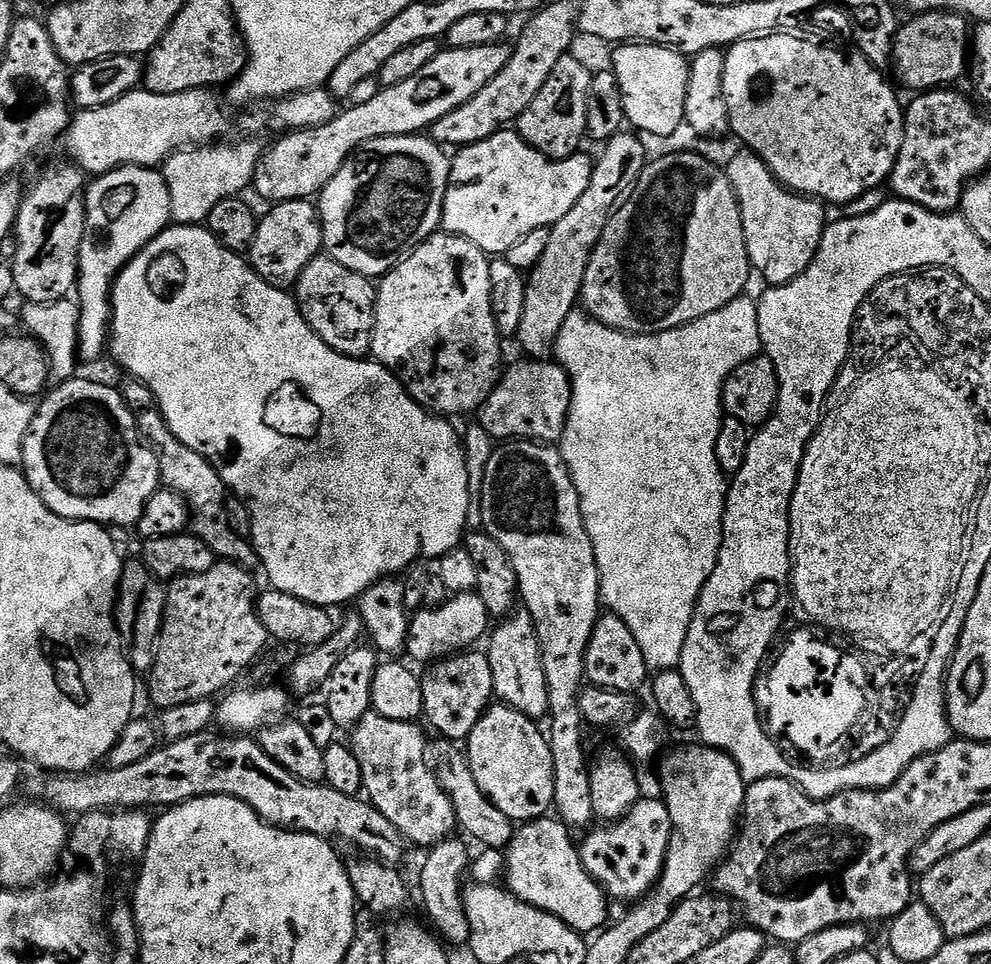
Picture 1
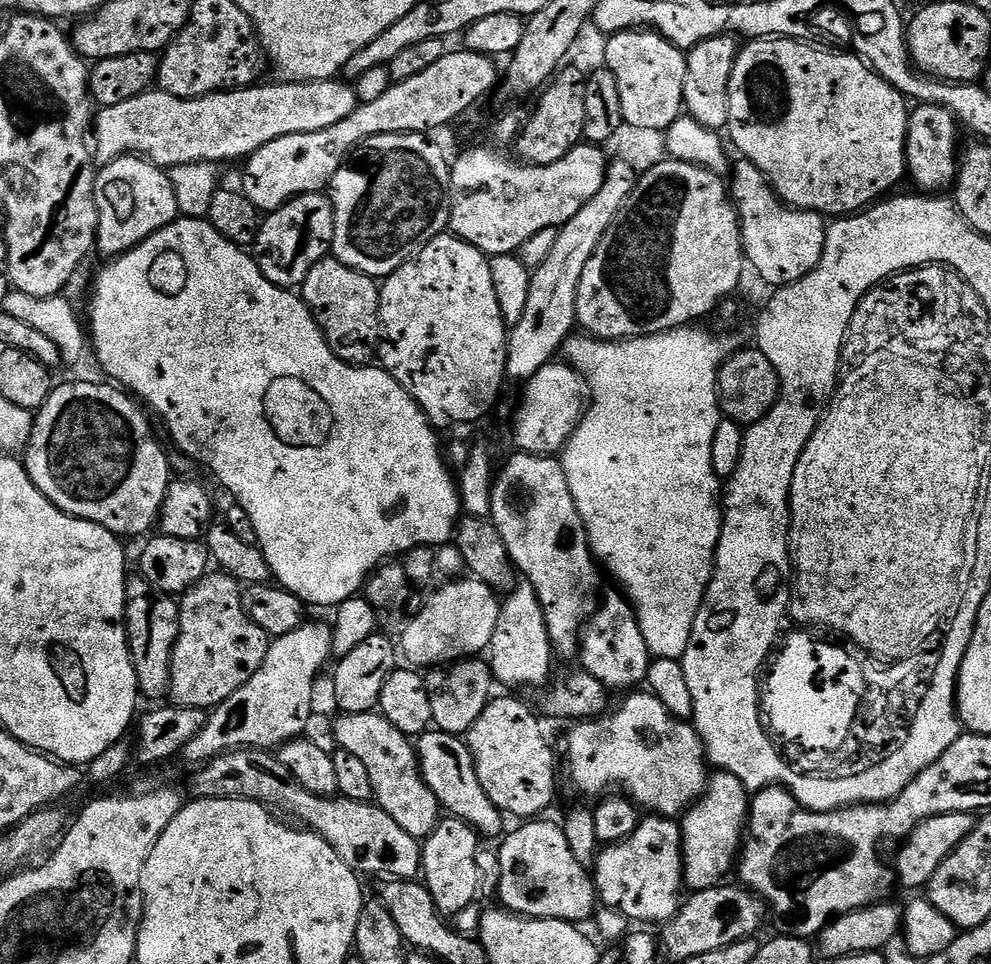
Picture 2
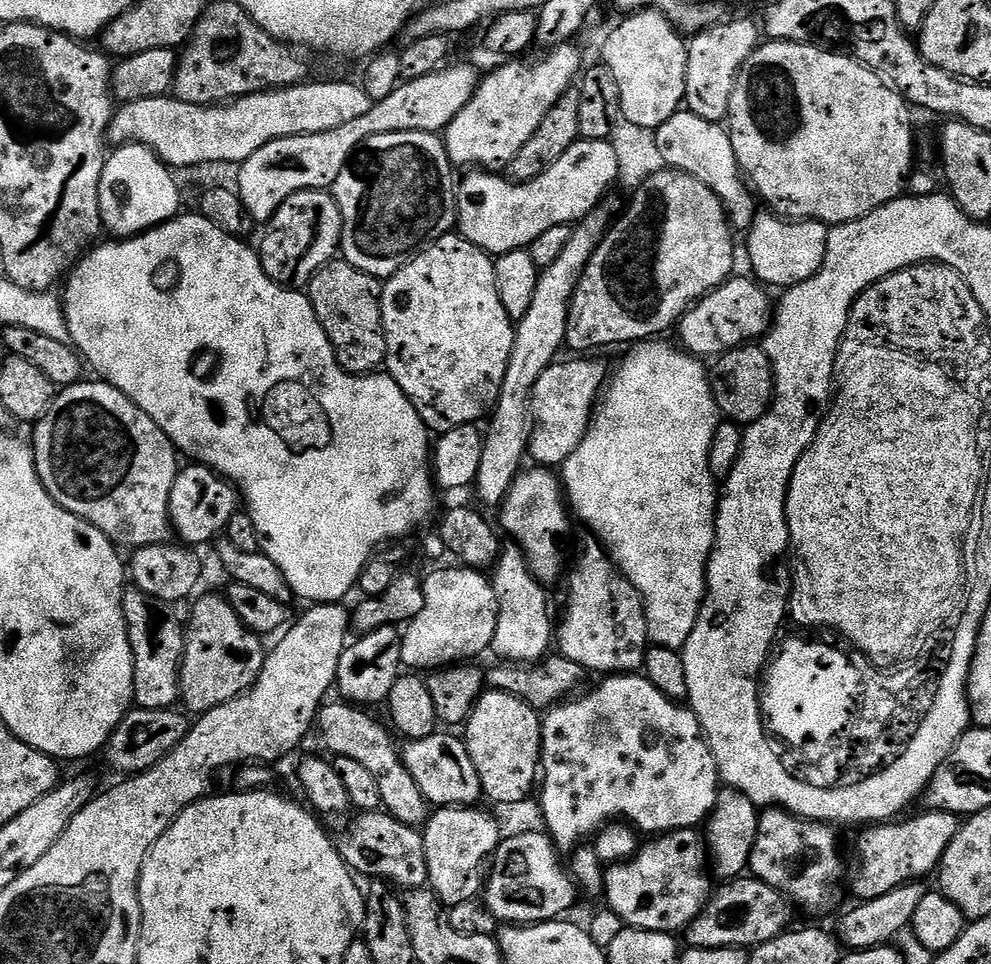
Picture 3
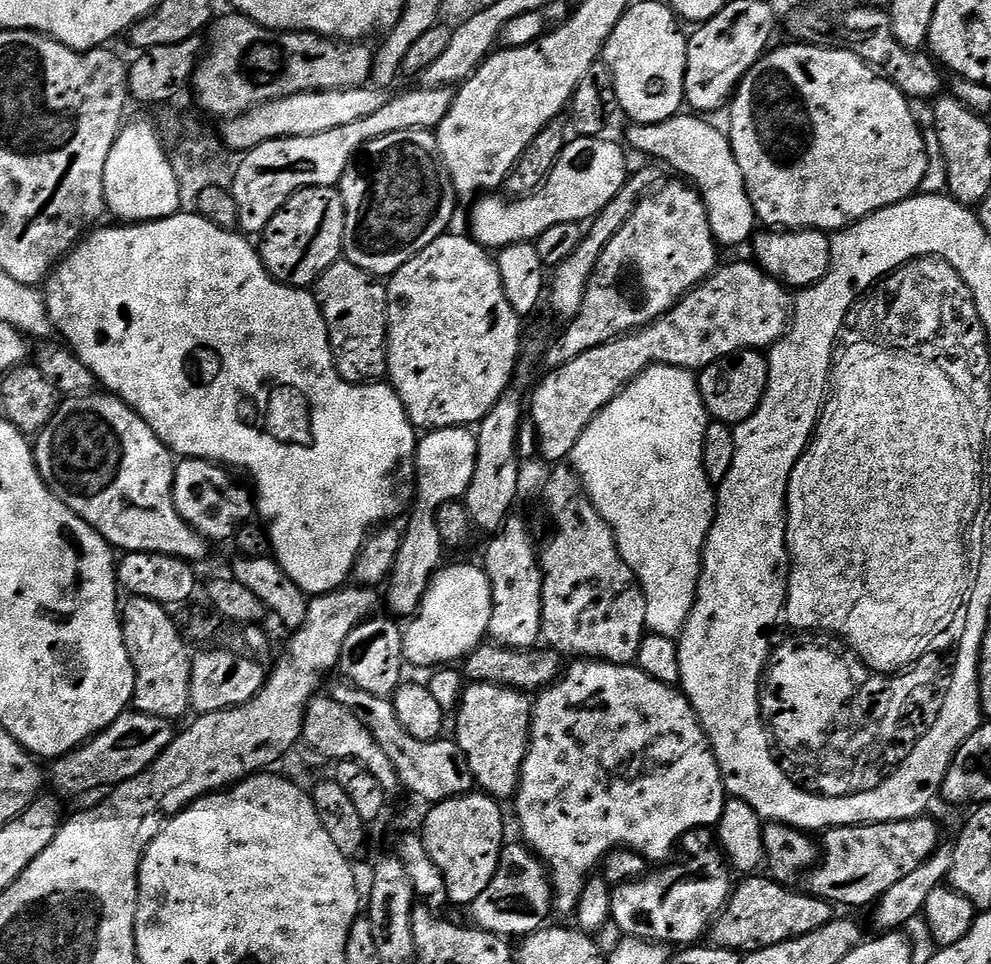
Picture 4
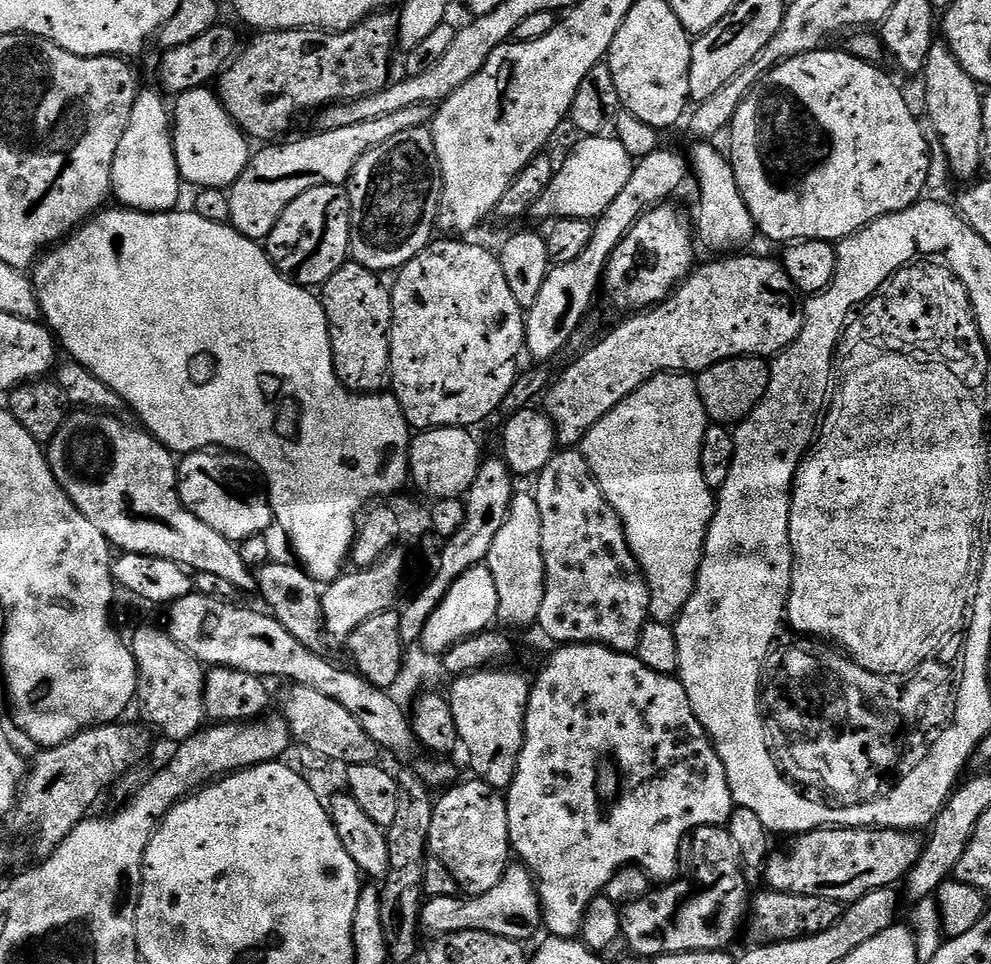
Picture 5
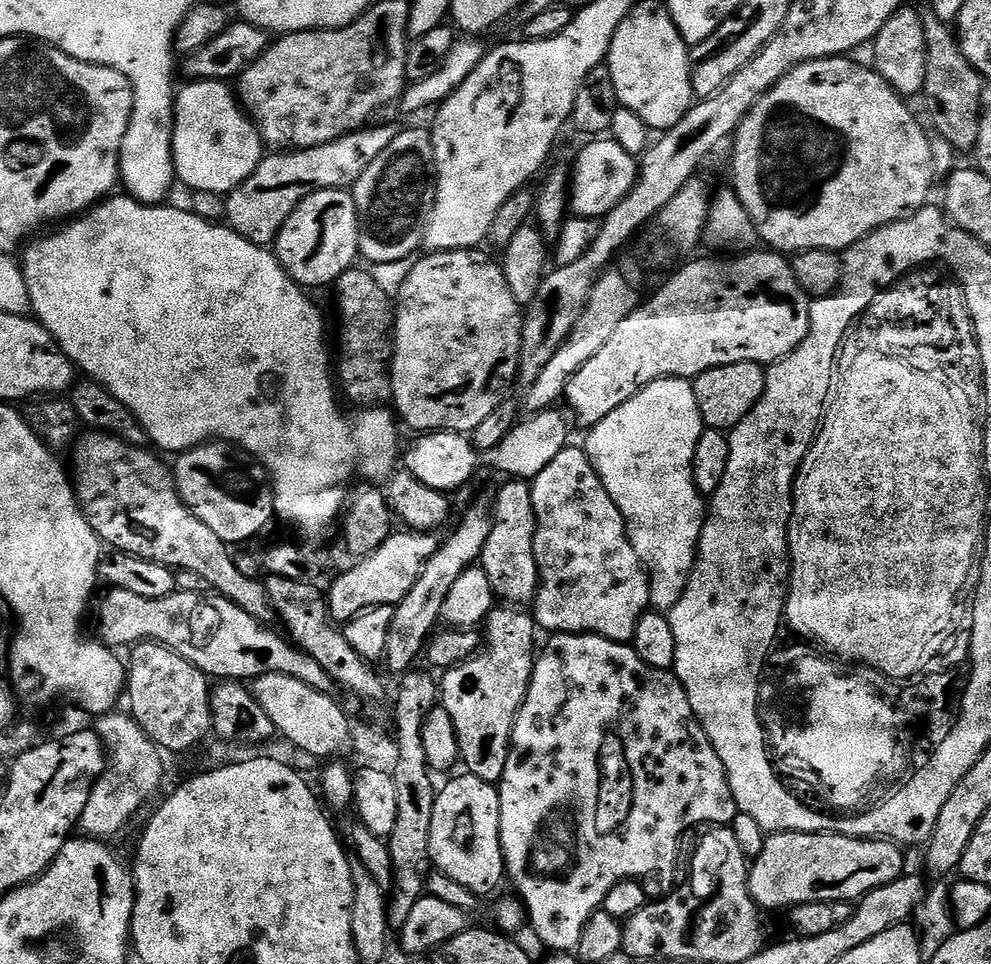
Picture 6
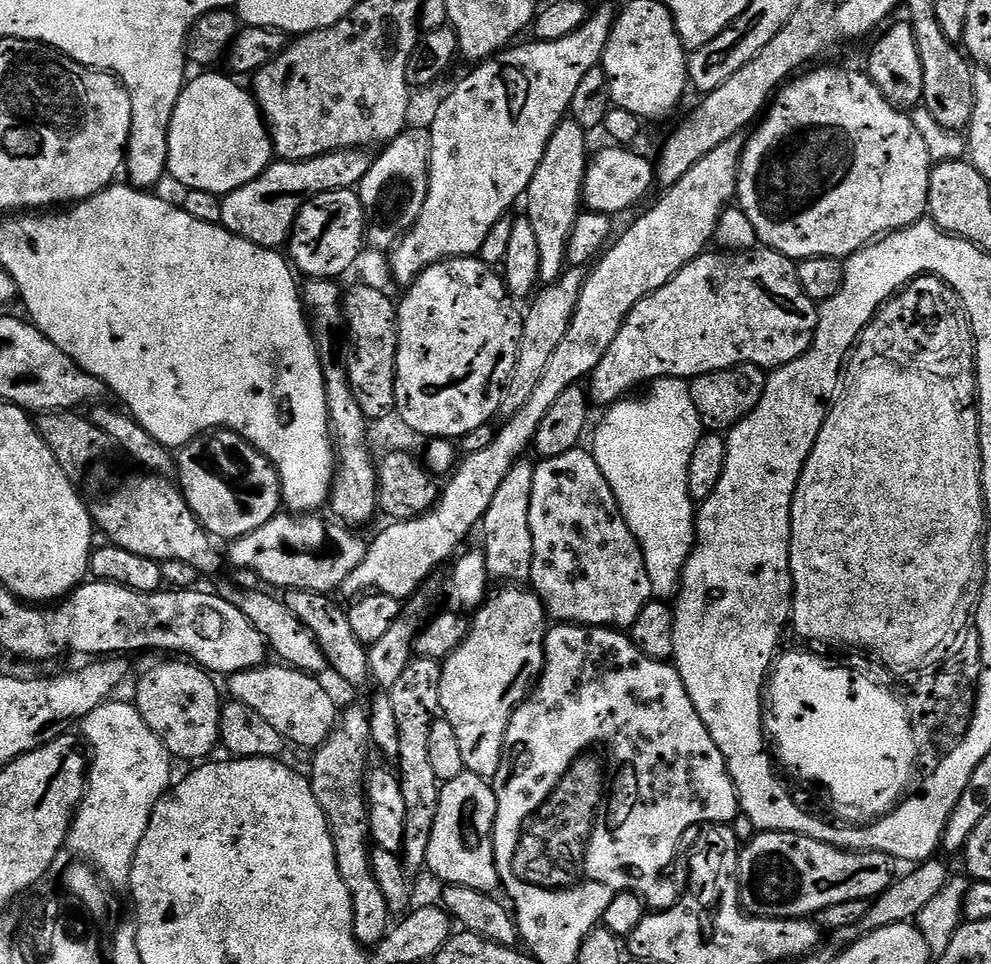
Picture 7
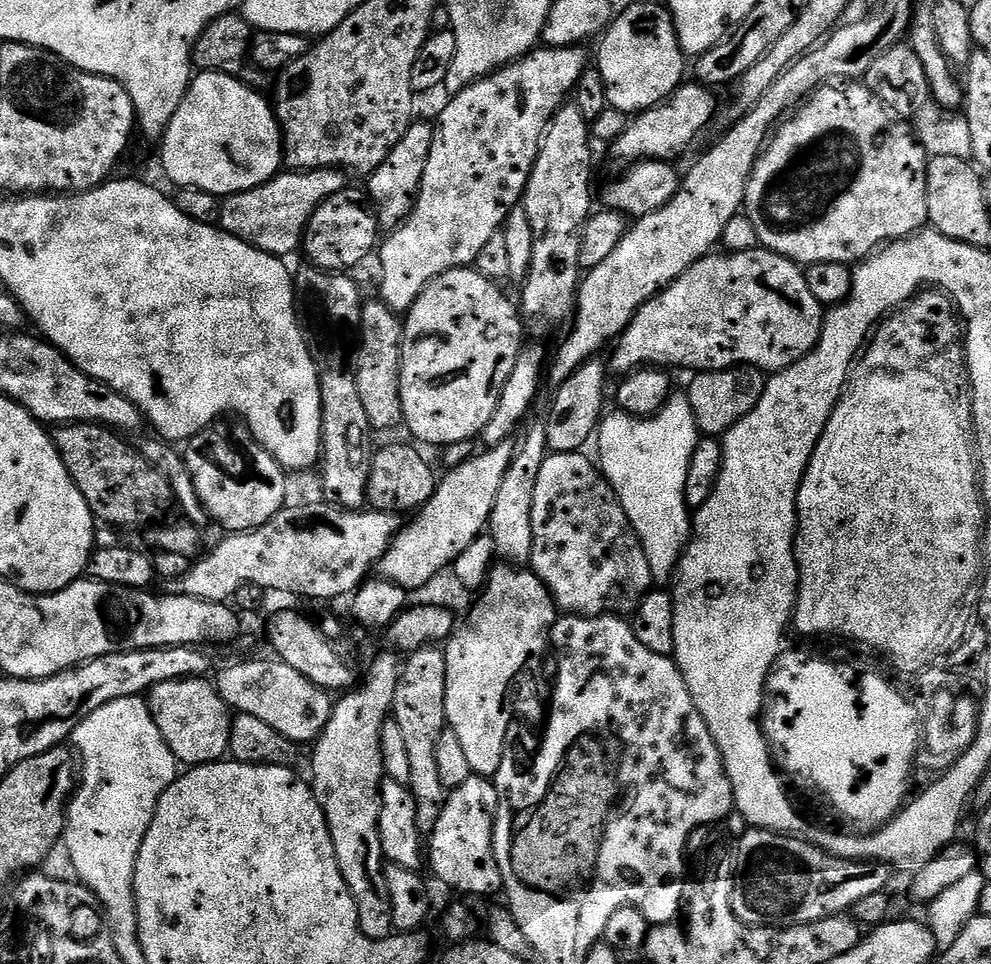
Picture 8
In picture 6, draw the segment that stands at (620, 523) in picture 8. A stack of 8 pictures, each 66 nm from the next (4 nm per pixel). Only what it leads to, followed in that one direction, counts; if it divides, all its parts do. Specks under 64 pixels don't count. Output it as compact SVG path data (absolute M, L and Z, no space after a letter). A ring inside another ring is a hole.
M569 446L531 481L532 501L536 515L534 558L538 562L540 589L534 601L534 619L537 629L545 633L573 632L594 634L627 644L635 638L639 620L649 611L652 599L648 585L648 569L640 561L628 538L624 515L618 510L614 498L606 494L602 478L594 470L583 447Z

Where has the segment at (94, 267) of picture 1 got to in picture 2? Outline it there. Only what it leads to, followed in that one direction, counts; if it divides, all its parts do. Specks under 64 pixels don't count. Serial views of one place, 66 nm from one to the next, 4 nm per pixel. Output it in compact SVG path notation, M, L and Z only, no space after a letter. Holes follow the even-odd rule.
M122 156L119 160L103 165L96 174L94 198L98 206L95 251L108 256L104 258L123 256L130 249L138 247L143 240L165 228L167 224L173 224L180 216L171 175L165 169L157 168L156 165L139 156Z

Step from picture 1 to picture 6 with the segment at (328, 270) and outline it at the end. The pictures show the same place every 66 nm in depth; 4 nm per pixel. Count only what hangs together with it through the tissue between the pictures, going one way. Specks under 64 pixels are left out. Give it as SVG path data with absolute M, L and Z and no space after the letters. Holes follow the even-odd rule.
M360 266L342 274L334 285L336 316L340 319L340 353L334 356L334 372L339 387L364 408L384 406L392 398L392 361L394 359L394 300Z

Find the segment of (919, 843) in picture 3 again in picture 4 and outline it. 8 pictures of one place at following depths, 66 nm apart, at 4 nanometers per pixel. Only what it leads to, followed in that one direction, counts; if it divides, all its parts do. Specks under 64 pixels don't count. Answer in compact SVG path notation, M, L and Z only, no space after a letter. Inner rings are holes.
M892 820L888 824L841 824L823 833L822 859L811 869L811 895L833 905L875 905L896 882L914 873L935 855L940 844L940 828L932 820Z

